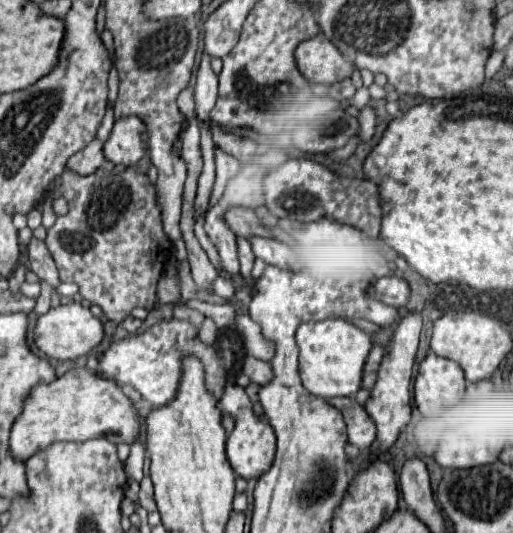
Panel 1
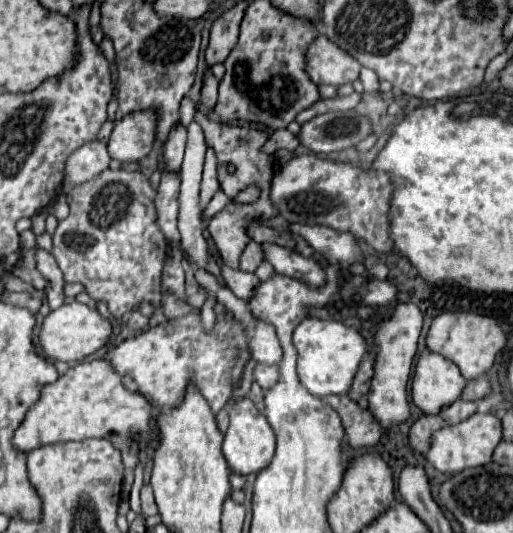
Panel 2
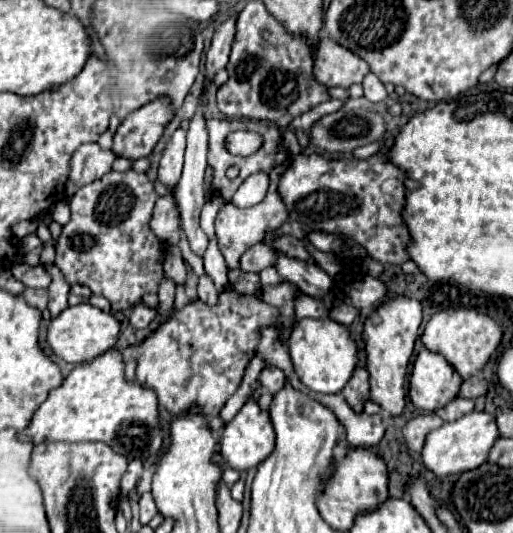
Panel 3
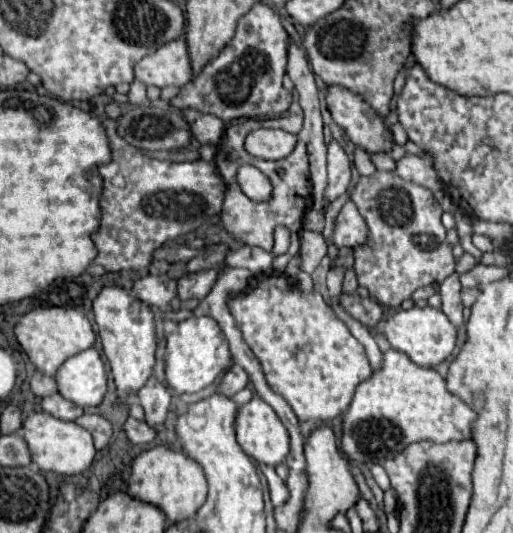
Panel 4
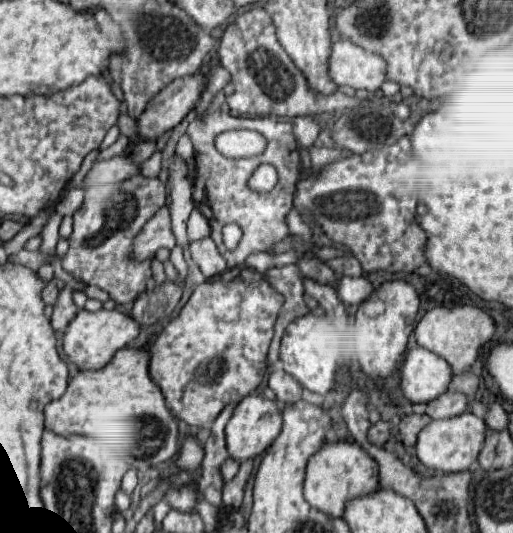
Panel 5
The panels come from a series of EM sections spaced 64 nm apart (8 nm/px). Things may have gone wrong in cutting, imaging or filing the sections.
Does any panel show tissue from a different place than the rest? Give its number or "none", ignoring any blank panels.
none

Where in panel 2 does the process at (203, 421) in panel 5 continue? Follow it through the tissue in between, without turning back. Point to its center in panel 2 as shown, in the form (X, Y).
(162, 361)

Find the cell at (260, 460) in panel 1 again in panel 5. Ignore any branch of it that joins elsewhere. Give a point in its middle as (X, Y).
(256, 424)

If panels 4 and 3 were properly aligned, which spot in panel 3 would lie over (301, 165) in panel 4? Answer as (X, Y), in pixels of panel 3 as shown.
(211, 165)

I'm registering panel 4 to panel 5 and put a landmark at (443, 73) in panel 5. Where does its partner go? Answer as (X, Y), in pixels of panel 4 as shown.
(69, 73)

